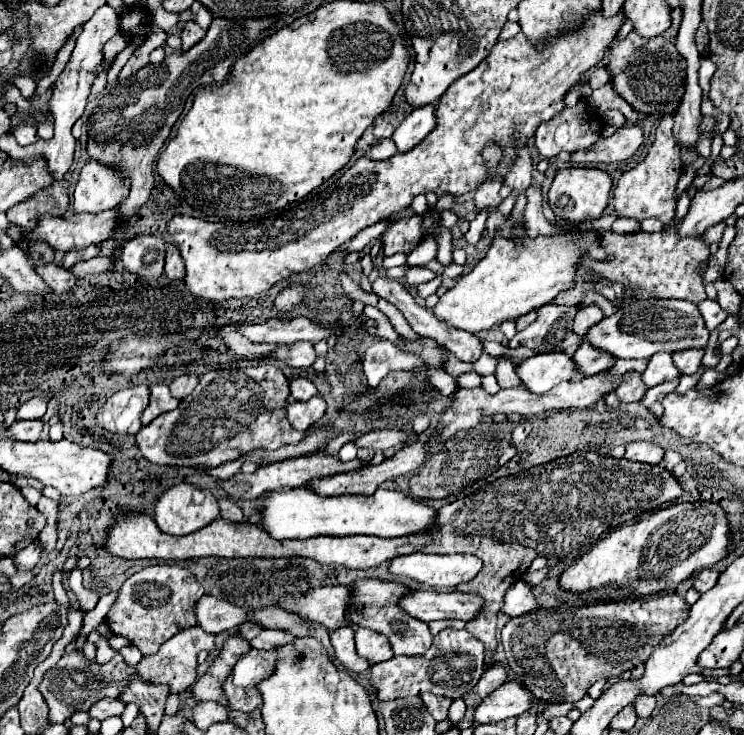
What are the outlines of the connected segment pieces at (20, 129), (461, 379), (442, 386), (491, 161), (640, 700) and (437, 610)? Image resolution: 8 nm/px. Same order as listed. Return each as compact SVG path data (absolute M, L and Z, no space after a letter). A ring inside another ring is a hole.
M20 124L14 128L13 134L21 146L27 146L40 140L36 125Z
M475 371L463 373L458 377L458 385L461 388L472 389L479 387L481 384L481 376Z
M433 371L431 373L431 383L441 391L441 395L443 397L449 397L453 391L455 391L455 377L453 375L449 375L447 371Z
M491 143L491 145L487 145L487 147L483 149L483 157L485 157L487 165L493 169L493 167L497 167L497 163L501 161L501 149L499 149L495 143Z
M639 695L634 702L637 716L640 718L648 718L651 716L656 706L654 696Z
M411 591L399 599L399 607L419 619L419 621L433 621L433 619L463 619L469 621L477 615L481 607L481 597L469 593L441 593L441 591Z

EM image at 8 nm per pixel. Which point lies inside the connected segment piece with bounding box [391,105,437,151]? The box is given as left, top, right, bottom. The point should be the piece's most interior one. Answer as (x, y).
(421, 122)

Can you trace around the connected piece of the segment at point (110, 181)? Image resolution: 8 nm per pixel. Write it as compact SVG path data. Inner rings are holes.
M89 161L75 185L73 193L73 213L93 213L99 215L113 209L127 195L129 181L119 171L113 171L101 163Z

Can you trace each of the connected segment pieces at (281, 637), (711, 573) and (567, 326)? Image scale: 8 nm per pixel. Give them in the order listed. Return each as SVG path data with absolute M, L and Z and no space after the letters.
M265 629L261 635L251 639L251 645L255 649L277 649L279 645L287 645L287 643L293 643L293 641L295 641L295 635L291 635L289 631Z
M705 569L705 571L701 571L701 573L695 577L693 589L697 589L699 593L705 593L705 591L709 591L711 587L715 587L717 577L719 577L719 573L717 573L715 569Z
M555 303L543 305L537 309L537 321L515 333L515 337L509 341L509 347L525 345L537 353L563 353L581 341L581 337L573 333L575 313L577 307Z

